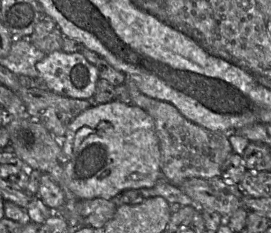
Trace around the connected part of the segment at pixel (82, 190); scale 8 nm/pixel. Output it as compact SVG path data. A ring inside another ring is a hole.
M116 99L92 104L70 122L64 138L56 137L67 158L67 185L77 198L115 200L126 190L151 188L161 177L161 152L153 118L134 104Z

